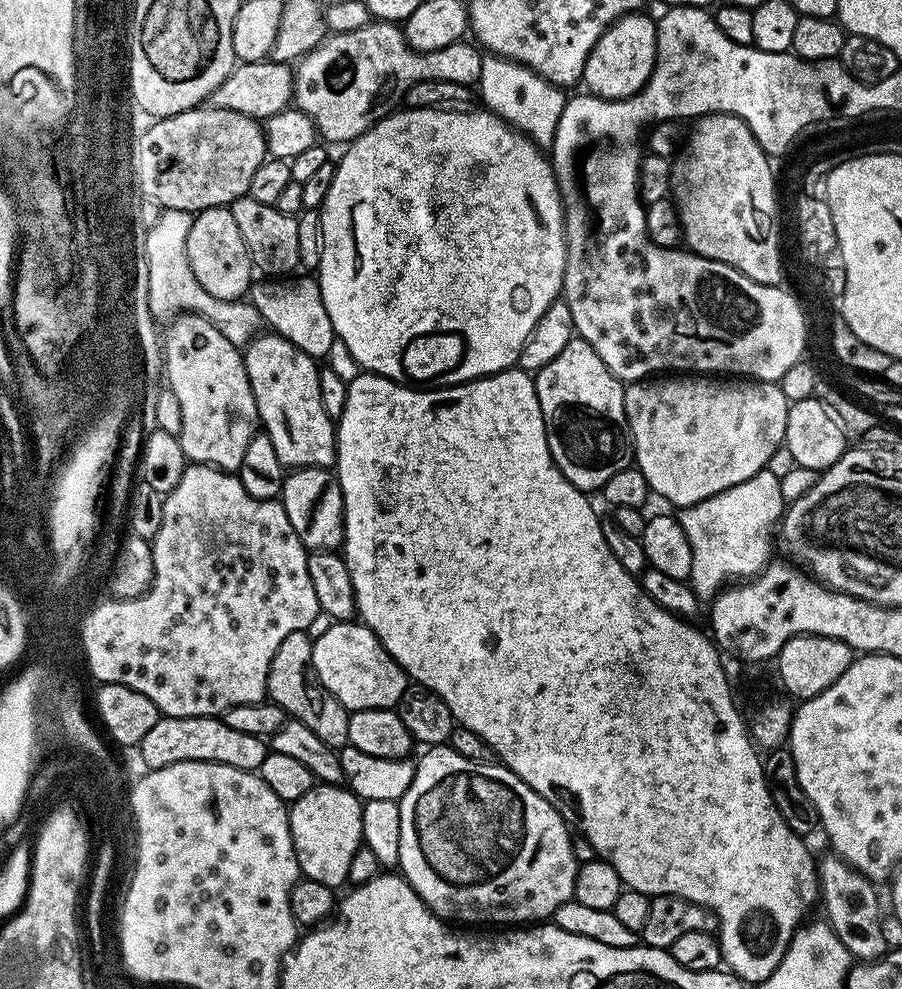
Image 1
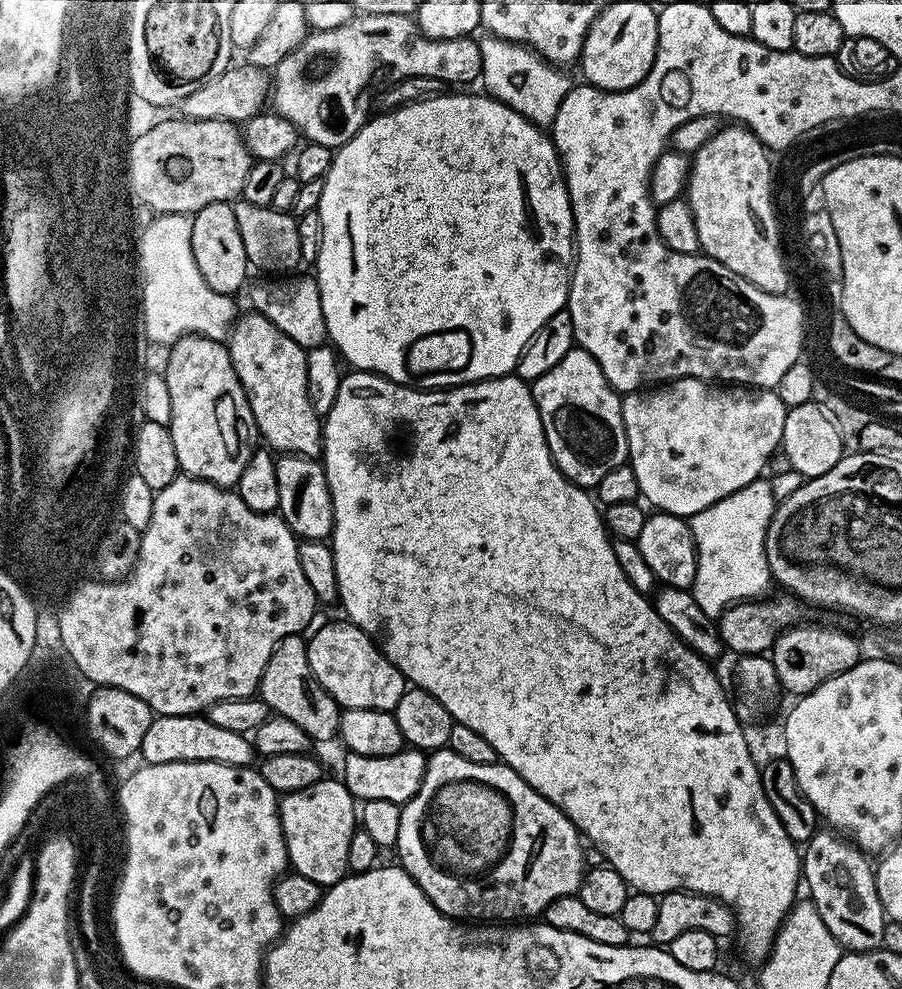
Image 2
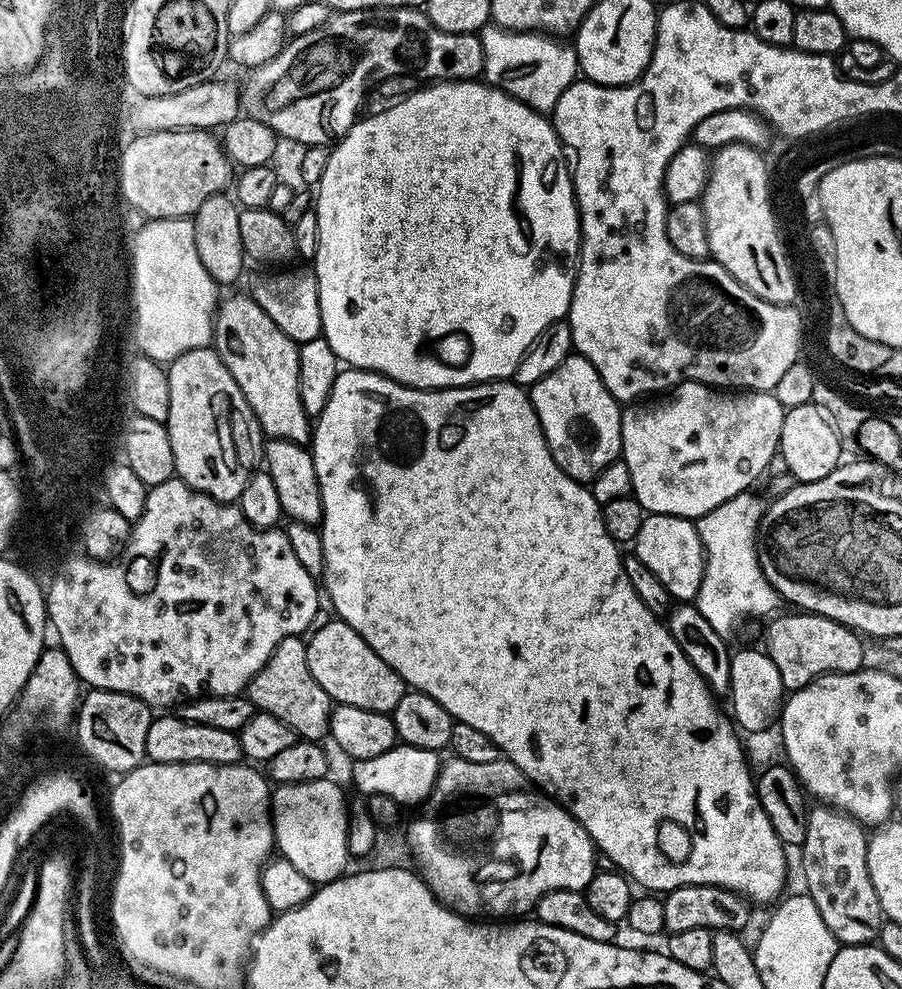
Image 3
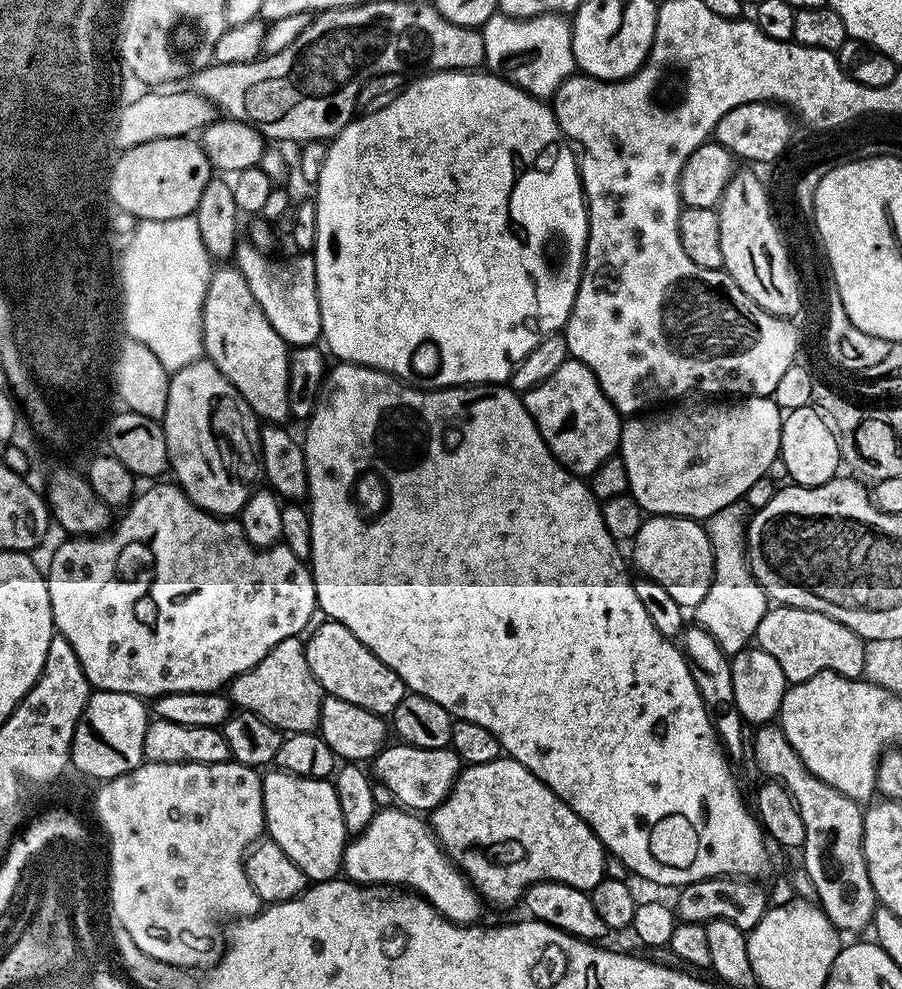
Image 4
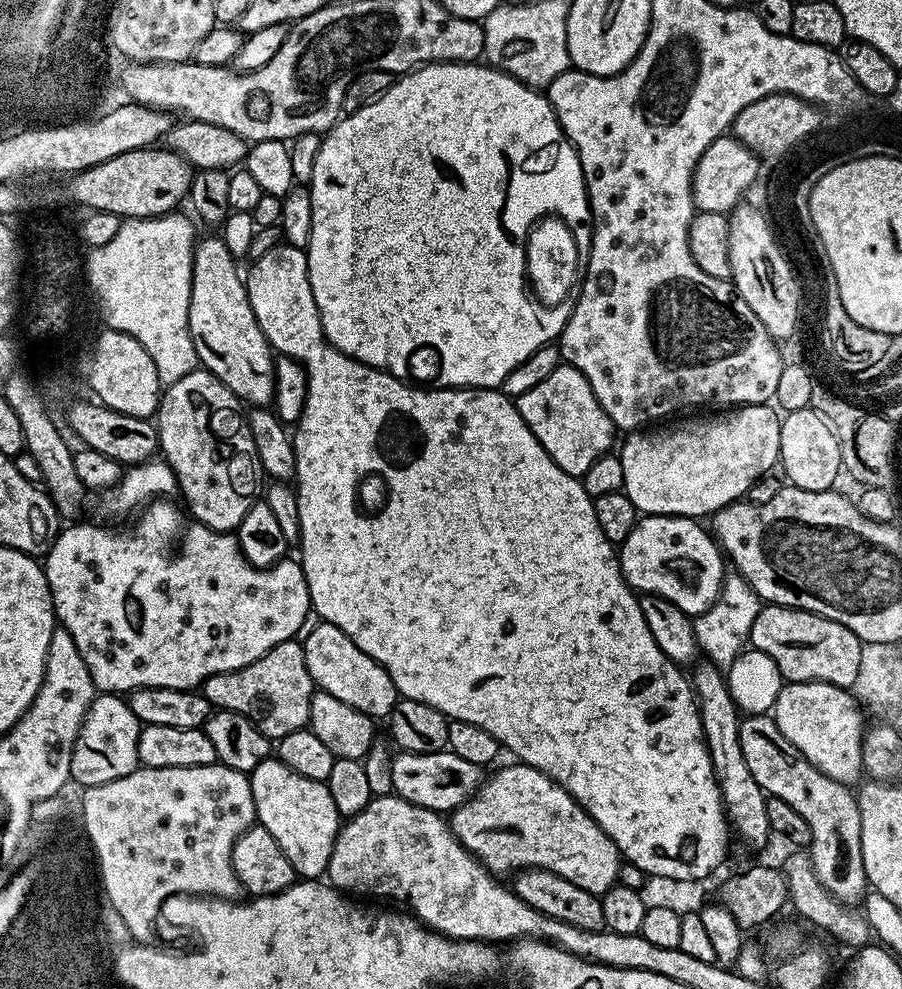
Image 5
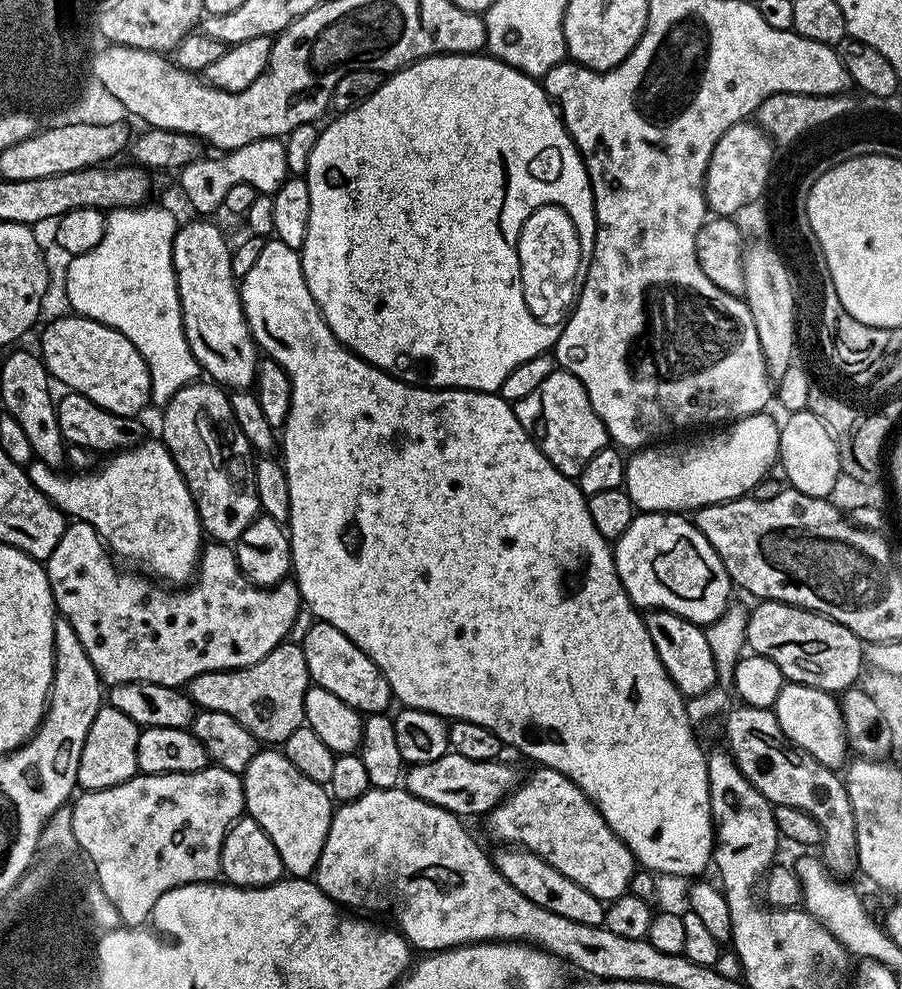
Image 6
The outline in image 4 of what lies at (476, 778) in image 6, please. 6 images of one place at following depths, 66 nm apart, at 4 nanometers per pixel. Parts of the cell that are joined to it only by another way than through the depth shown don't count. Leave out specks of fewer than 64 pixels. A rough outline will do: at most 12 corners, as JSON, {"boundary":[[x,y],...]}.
{"boundary":[[389,743],[371,775],[396,804],[431,813],[462,761],[451,747]]}

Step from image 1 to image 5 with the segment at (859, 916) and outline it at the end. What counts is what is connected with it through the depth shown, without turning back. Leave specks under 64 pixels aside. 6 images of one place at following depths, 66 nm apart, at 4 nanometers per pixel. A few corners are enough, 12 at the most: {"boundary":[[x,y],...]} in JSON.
{"boundary":[[771,715],[740,722],[742,758],[810,826],[818,882],[863,905],[857,793],[834,782]]}

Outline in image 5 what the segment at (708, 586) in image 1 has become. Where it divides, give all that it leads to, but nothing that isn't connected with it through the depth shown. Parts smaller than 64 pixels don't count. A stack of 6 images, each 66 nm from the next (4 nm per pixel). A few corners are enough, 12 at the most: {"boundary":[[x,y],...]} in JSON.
{"boundary":[[737,572],[693,617],[696,643],[727,672],[762,601]]}

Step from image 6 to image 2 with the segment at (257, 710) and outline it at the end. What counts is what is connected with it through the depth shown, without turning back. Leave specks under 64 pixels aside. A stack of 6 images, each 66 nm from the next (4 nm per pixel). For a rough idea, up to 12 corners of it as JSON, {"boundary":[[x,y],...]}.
{"boundary":[[282,638],[258,695],[314,742],[342,709],[310,670],[308,641]]}

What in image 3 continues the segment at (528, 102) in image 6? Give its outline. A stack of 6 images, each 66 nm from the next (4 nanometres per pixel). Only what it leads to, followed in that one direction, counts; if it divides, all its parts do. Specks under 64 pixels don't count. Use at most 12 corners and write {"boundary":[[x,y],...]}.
{"boundary":[[474,80],[357,119],[314,196],[320,327],[408,388],[568,315],[551,119]]}

